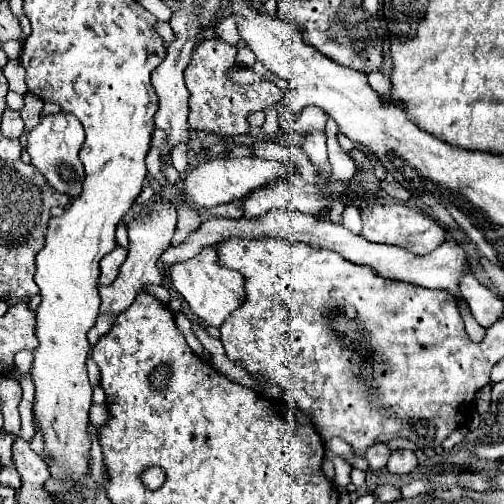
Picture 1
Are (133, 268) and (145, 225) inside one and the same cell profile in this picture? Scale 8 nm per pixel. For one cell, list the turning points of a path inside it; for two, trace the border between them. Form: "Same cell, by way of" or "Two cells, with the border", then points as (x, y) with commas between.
Same cell, by way of (142, 249)

